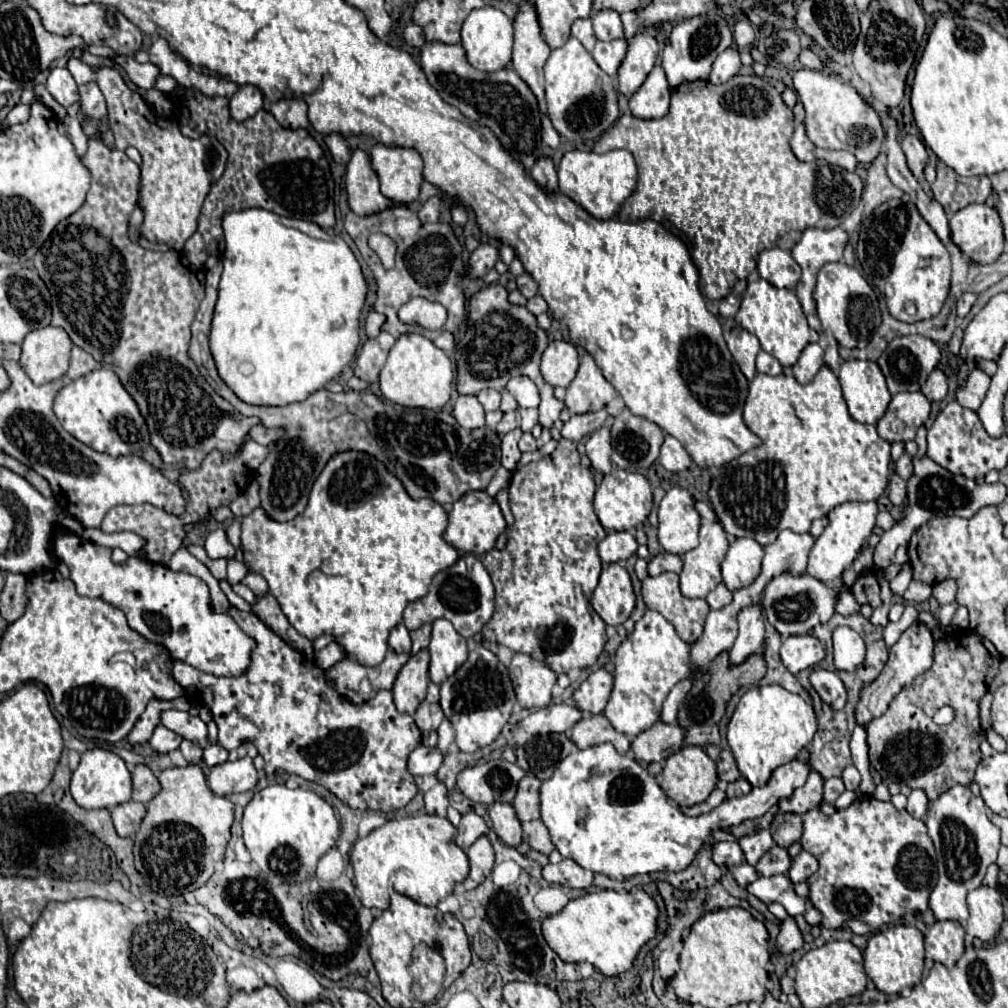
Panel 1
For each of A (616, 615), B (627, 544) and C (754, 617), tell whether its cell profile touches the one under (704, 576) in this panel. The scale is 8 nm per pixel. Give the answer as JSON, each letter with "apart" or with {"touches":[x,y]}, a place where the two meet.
{"A":"apart","B":"apart","C":"apart"}

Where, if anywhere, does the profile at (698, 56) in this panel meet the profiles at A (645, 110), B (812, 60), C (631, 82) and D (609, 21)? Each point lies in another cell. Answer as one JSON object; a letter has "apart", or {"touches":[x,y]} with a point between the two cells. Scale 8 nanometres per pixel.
{"A":{"touches":[665,74]},"B":"apart","C":{"touches":[660,53]},"D":"apart"}

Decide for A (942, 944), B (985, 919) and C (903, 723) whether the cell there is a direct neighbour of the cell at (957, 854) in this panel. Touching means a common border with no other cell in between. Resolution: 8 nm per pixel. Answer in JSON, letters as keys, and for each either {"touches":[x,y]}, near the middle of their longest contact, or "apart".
{"A":{"touches":[950,919]},"B":{"touches":[967,904]},"C":{"touches":[948,789]}}

